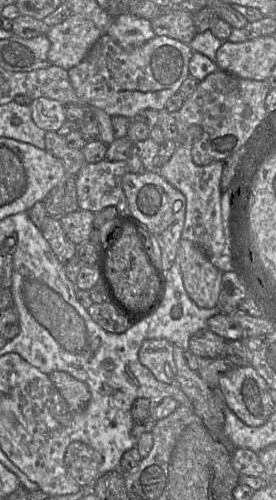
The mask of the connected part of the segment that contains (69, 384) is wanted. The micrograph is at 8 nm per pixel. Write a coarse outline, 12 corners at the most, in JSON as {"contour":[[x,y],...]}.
{"contour":[[64,371],[49,378],[71,413],[86,407],[91,394],[84,382]]}

